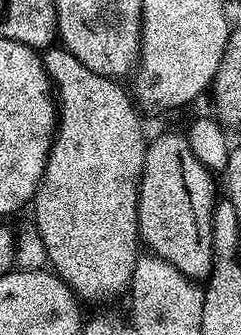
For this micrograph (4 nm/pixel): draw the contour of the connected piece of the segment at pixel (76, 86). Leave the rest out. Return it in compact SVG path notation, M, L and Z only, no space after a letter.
M52 46L46 49L42 53L42 57L47 76L51 79L53 85L54 95L57 97L57 123L55 125L55 137L51 140L51 149L45 162L43 177L39 183L39 189L35 191L33 201L35 220L33 220L33 226L41 234L41 242L45 242L47 259L55 275L60 276L70 286L71 291L75 293L80 301L111 300L114 296L121 295L122 292L124 295L130 289L134 266L141 255L137 206L139 205L139 183L145 166L145 154L147 153L149 140L148 137L143 137L143 124L139 121L140 109L137 107L136 101L129 95L128 89L126 92L119 85L122 83L118 79L93 74L93 70L89 70L89 66L81 66L81 62L77 62L77 58L73 58L73 54L69 54L69 50L62 46Z

